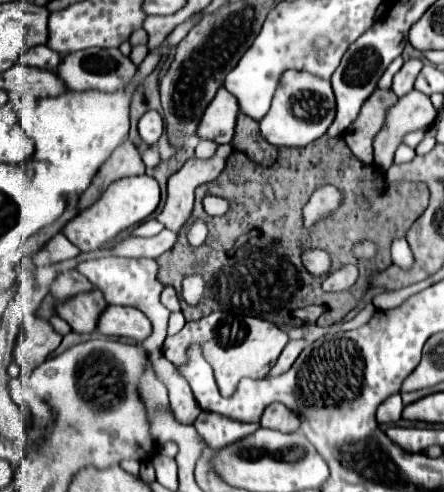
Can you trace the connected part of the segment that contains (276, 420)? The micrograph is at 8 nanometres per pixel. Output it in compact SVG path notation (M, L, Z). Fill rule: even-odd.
M271 404L265 408L261 416L261 426L279 430L279 432L297 432L299 430L299 414L289 410L285 404Z

